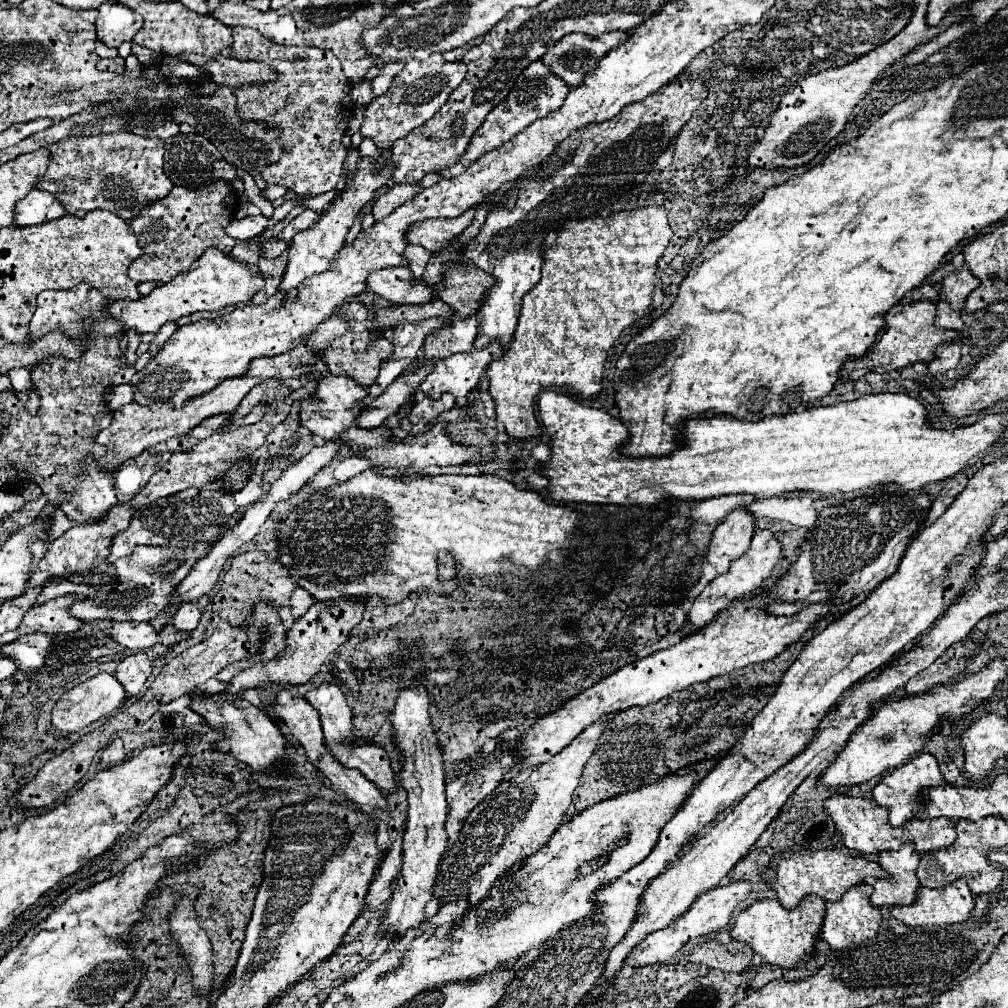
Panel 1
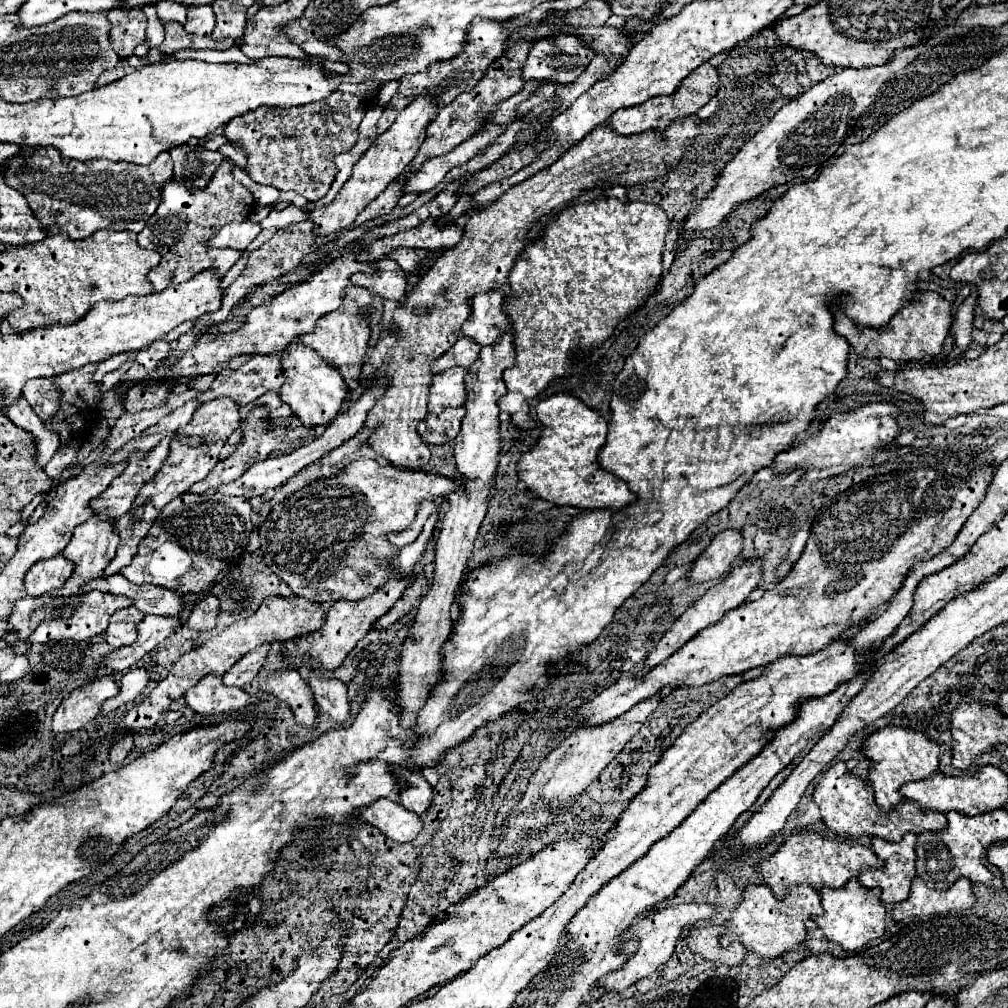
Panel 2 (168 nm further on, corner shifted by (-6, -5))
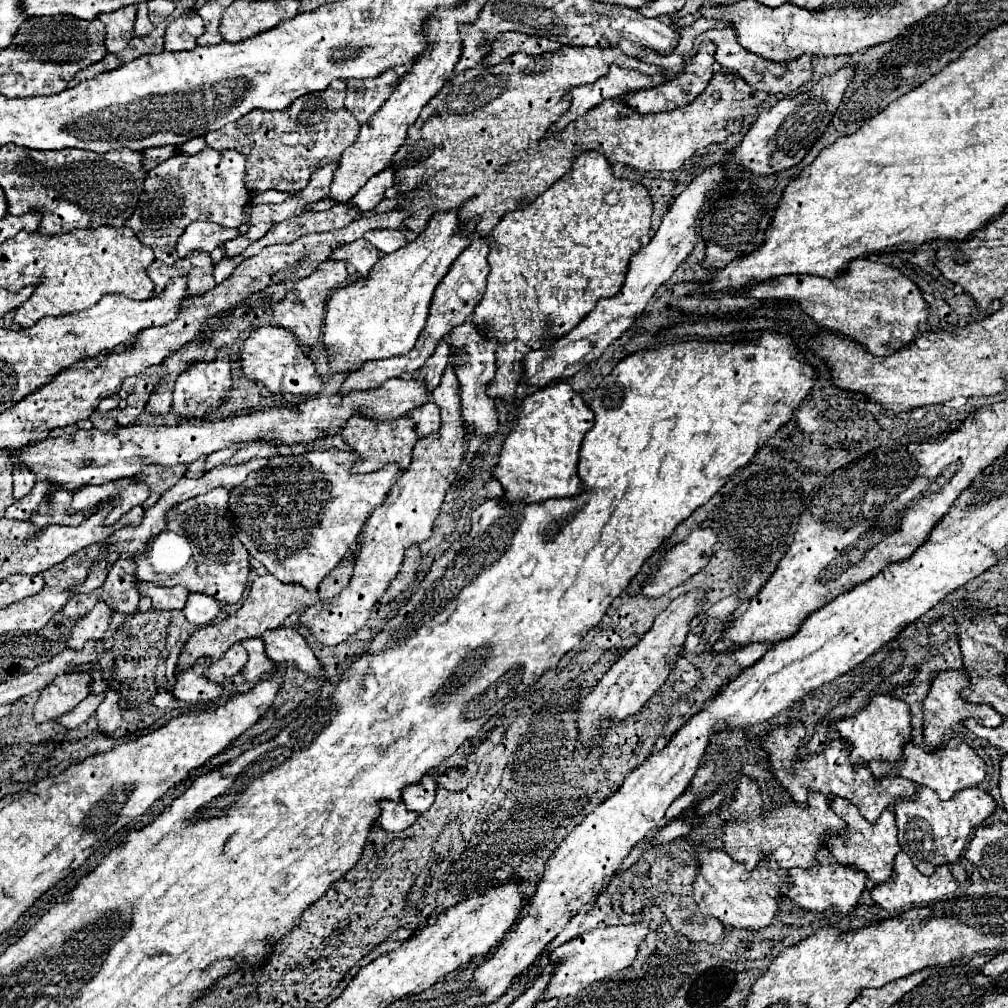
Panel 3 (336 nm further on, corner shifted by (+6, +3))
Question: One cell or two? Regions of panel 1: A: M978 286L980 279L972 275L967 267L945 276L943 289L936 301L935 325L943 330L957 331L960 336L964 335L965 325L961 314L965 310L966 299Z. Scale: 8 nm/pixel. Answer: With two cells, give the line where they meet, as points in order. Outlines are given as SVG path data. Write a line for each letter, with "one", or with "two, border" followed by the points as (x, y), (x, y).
A: one

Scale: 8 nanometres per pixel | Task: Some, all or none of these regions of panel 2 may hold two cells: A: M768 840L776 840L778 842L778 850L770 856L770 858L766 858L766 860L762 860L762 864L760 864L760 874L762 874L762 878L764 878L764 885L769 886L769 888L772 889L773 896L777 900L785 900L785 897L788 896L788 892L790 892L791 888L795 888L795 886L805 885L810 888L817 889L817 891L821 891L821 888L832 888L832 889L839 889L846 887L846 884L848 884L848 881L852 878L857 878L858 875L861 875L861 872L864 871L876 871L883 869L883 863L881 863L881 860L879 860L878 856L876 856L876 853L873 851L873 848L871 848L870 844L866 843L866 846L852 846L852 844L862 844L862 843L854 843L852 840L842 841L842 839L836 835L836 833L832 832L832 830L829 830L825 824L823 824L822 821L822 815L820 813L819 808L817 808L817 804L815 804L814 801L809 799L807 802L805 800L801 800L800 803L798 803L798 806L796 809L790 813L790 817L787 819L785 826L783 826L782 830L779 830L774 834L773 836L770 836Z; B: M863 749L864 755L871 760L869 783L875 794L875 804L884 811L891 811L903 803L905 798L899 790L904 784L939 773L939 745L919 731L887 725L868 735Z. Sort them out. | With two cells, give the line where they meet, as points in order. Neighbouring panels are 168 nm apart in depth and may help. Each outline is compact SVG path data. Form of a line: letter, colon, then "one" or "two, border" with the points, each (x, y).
A: one
B: one

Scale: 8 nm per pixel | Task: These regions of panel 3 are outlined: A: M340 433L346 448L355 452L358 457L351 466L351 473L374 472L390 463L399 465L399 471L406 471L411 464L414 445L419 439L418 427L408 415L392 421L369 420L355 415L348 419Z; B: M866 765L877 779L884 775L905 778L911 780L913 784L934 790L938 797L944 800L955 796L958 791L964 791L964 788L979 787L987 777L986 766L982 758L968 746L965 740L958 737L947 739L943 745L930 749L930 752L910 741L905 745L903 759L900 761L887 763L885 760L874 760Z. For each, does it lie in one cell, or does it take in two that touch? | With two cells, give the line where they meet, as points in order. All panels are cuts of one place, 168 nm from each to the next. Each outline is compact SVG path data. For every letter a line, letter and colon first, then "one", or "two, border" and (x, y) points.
A: one
B: one

